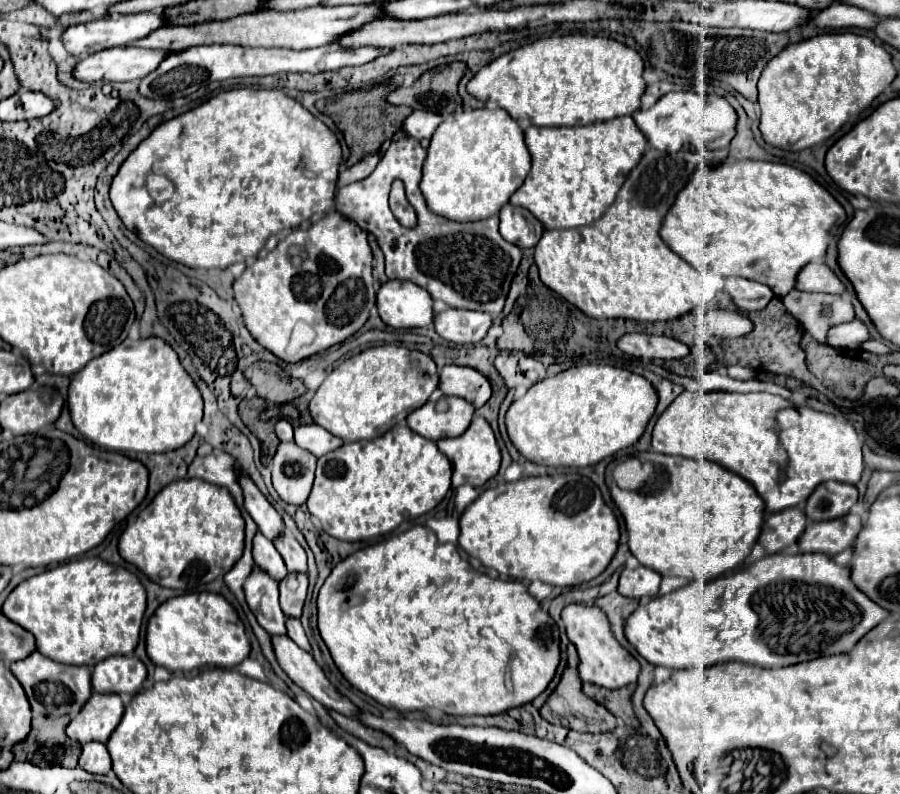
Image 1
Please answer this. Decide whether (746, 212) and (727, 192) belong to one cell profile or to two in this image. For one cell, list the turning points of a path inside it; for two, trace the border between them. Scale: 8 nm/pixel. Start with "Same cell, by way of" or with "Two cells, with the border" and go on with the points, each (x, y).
Same cell, by way of (732, 204)

